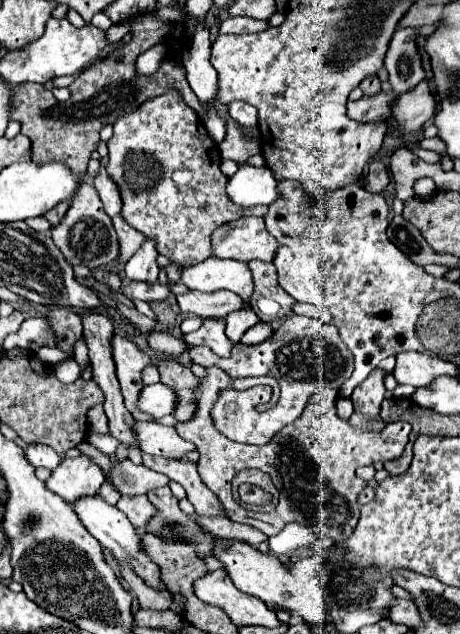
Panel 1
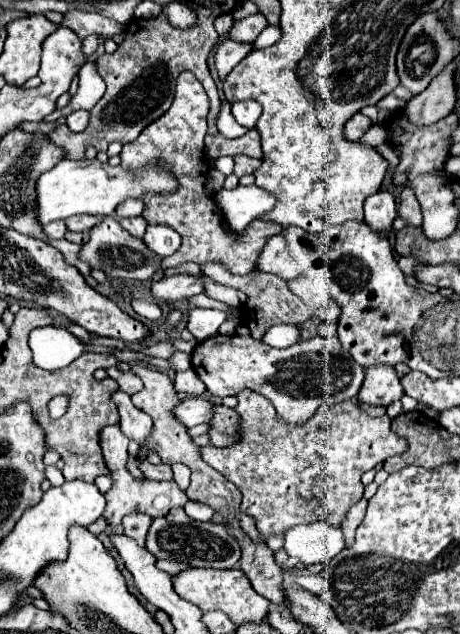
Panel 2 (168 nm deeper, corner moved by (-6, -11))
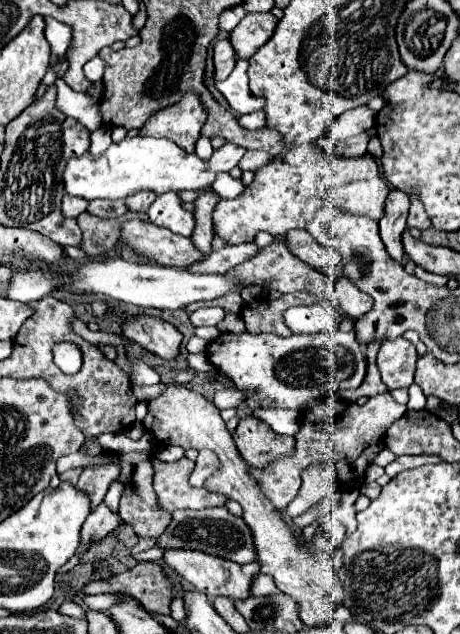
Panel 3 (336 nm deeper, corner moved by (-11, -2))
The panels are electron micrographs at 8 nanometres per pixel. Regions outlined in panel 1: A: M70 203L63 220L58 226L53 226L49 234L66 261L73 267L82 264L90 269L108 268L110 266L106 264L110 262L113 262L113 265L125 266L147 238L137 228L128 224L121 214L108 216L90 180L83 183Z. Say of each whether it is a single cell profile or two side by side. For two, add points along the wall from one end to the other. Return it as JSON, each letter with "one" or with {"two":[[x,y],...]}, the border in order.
{"A":{"two":[[112,217],[111,220],[118,236],[119,245],[119,255],[115,261],[116,263]]}}

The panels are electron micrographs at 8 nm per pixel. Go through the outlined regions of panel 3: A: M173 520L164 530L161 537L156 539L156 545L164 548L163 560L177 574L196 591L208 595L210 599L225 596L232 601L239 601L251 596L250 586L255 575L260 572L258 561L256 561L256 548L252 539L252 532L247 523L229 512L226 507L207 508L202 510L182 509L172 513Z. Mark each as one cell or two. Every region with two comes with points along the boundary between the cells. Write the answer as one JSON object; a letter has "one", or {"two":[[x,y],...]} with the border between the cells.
{"A":{"two":[[165,549],[200,549],[206,553],[225,557],[239,563],[256,561]]}}

